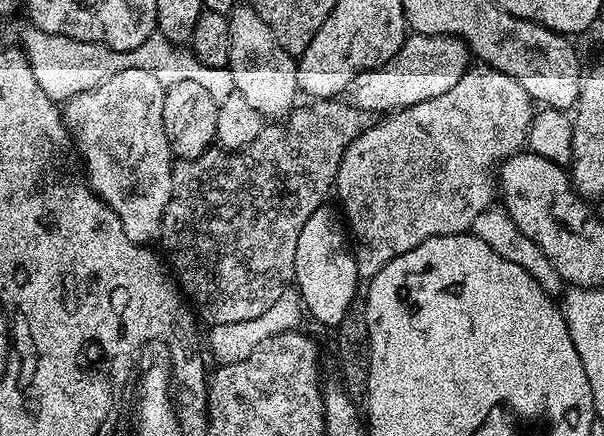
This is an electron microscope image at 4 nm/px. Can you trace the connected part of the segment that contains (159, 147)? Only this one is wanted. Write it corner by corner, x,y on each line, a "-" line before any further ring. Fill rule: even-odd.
124,69
120,73
116,73
112,77
108,77
108,81
104,81
104,85
96,85
96,89
88,89
84,93
80,93
76,97
65,100
64,118
66,126
70,128
73,146
82,154
82,159
86,162
85,178
88,180
92,190
103,199
104,202
116,213
116,217
120,217
120,225
124,225
124,233
134,243
143,245
153,244
153,239
157,240
162,233
162,218
166,212
166,207
170,203
170,198
174,192
174,165
176,156
170,150
170,142
168,141
168,133
164,131
164,97
166,96
166,87
158,80
152,71
146,69

